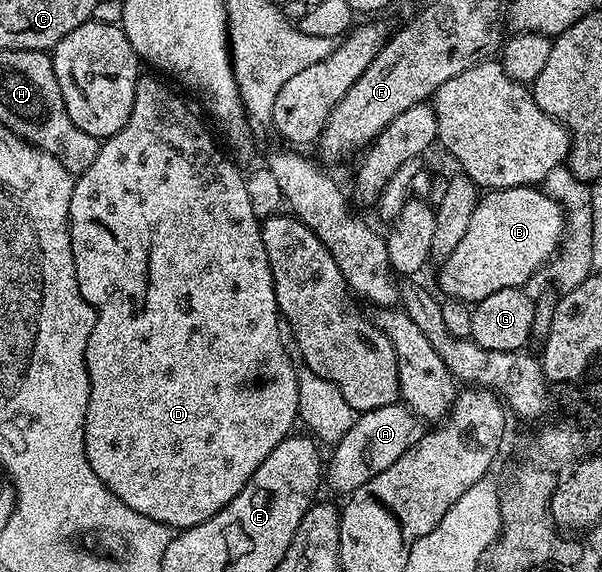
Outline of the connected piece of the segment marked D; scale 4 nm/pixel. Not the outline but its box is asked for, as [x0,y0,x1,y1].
[67,75,299,530]

